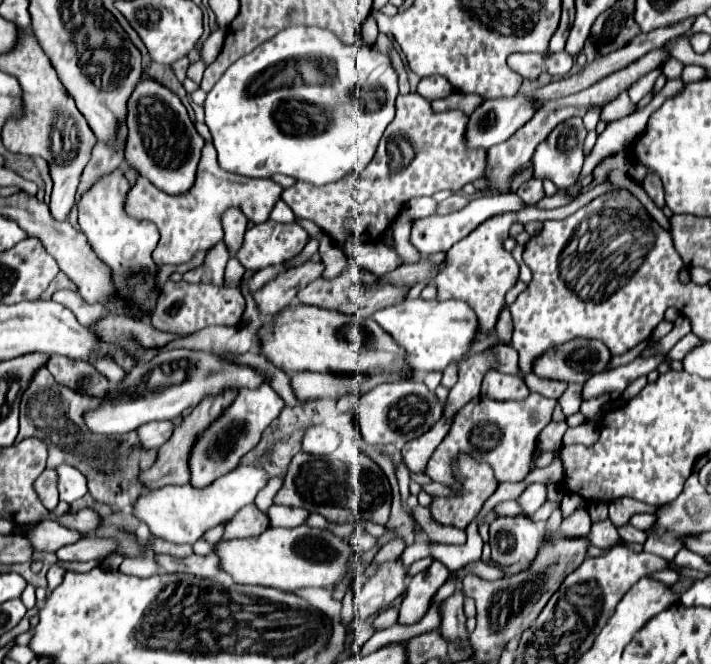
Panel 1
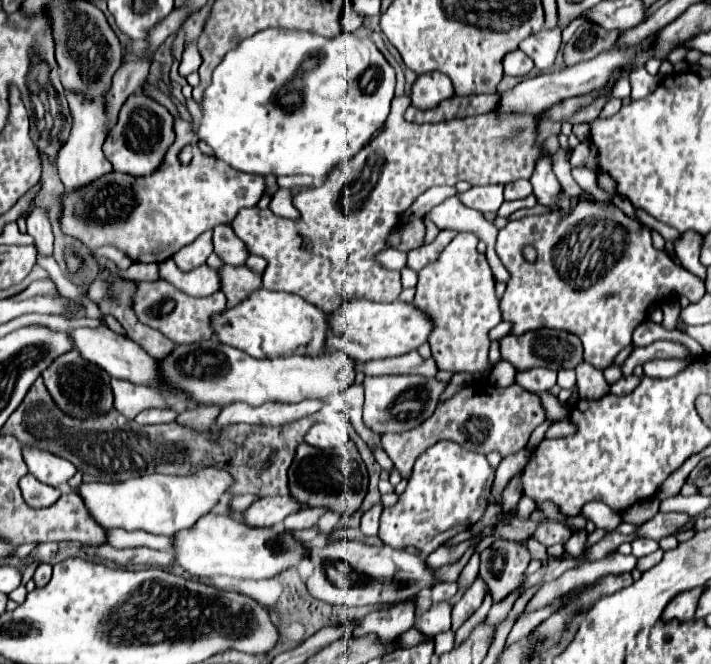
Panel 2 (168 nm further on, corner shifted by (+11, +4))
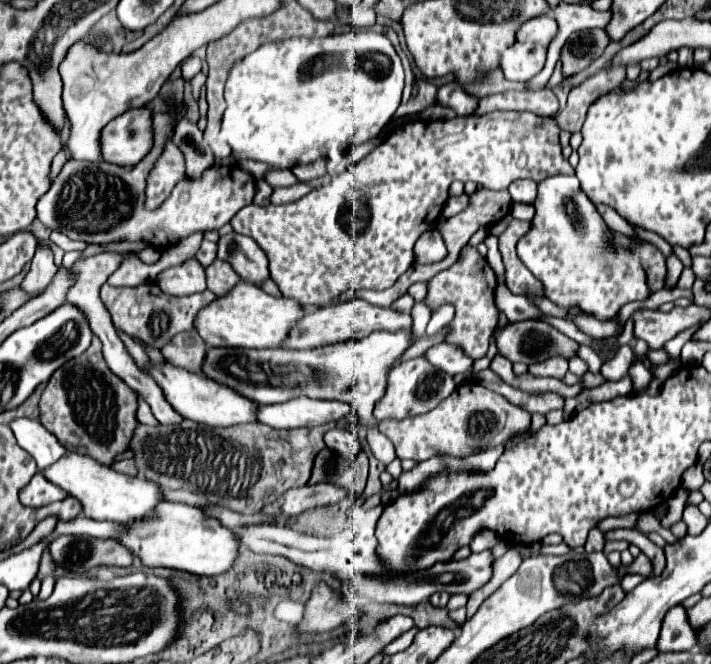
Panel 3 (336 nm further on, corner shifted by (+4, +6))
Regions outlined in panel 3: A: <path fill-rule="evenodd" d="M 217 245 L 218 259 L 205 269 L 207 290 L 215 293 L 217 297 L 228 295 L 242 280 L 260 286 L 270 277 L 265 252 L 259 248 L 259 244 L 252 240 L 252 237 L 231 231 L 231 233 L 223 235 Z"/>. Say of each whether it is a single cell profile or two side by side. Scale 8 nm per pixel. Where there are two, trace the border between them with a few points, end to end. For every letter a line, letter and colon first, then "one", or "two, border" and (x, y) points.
A: two, border (218, 259), (224, 260), (242, 279)

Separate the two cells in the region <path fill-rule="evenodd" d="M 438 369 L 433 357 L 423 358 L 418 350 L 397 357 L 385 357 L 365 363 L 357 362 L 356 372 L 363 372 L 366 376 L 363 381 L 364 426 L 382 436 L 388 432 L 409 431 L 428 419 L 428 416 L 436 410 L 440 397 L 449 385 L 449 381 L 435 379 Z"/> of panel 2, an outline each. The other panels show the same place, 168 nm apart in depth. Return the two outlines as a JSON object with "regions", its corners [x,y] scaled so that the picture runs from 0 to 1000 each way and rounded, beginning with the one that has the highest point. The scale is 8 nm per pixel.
{"regions":[[[[588,527],[571,530],[558,538],[541,538],[513,547],[502,545],[499,554],[501,560],[511,560],[513,566],[574,563],[602,569],[612,569],[616,556],[609,538],[595,539]]],[[[594,565],[515,566],[511,574],[513,590],[512,642],[533,657],[546,651],[575,649],[608,625],[630,580],[632,574],[617,574]]]]}

